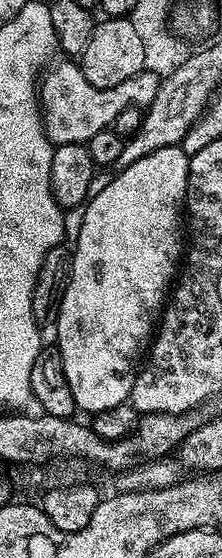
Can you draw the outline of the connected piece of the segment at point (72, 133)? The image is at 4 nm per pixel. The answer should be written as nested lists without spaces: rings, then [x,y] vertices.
[[[59,59],[46,65],[37,84],[43,129],[47,131],[47,137],[52,145],[86,144],[89,138],[93,138],[93,134],[112,127],[116,123],[114,120],[122,112],[127,112],[130,108],[145,110],[153,102],[153,98],[157,98],[160,78],[151,72],[141,71],[133,74],[133,78],[125,78],[121,86],[98,88],[85,78],[74,59]]]

